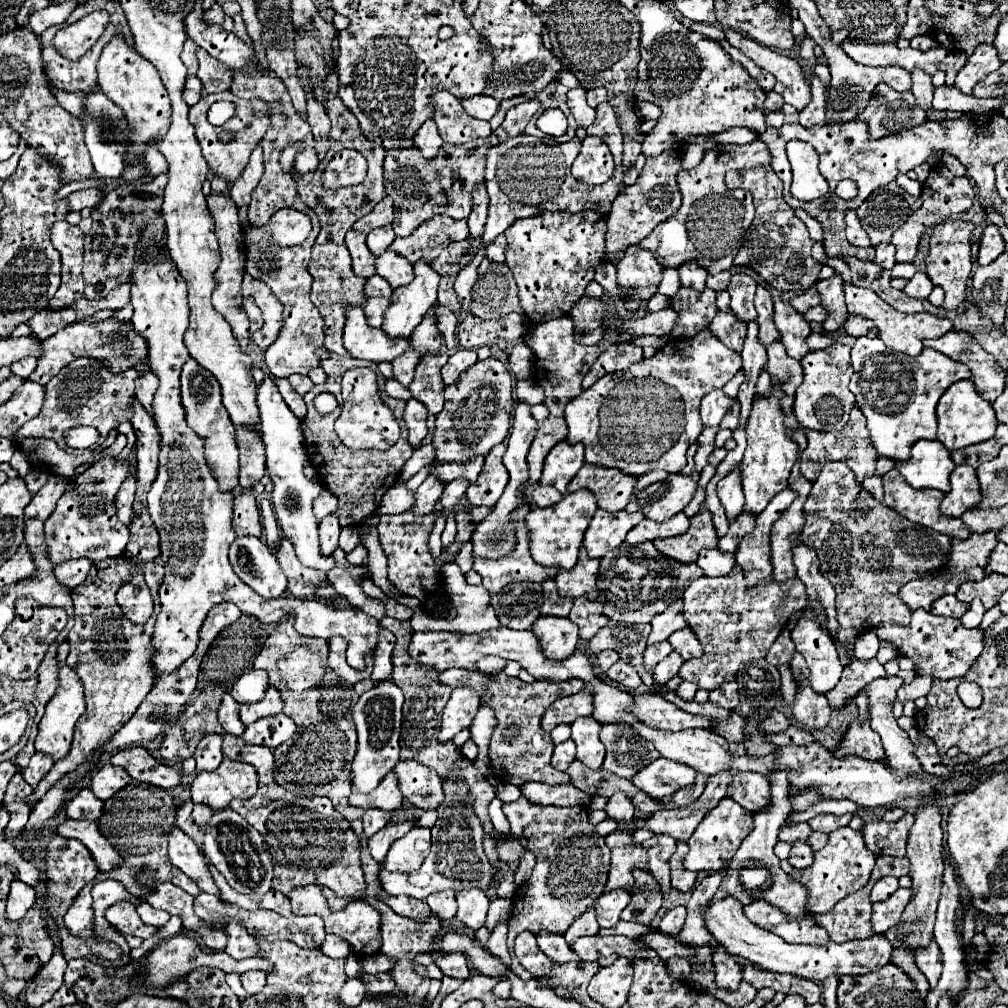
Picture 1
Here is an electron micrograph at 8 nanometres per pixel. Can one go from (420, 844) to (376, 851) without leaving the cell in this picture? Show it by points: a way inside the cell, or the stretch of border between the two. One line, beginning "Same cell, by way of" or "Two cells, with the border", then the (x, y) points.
Two cells, with the border (383, 864), (392, 843), (401, 839), (415, 826)

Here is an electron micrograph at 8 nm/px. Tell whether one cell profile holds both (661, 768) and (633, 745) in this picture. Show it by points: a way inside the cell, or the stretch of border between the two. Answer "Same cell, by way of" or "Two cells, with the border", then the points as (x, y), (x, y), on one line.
Two cells, with the border (630, 780), (634, 775), (638, 774), (638, 771), (641, 771), (646, 765), (653, 763), (661, 756)

